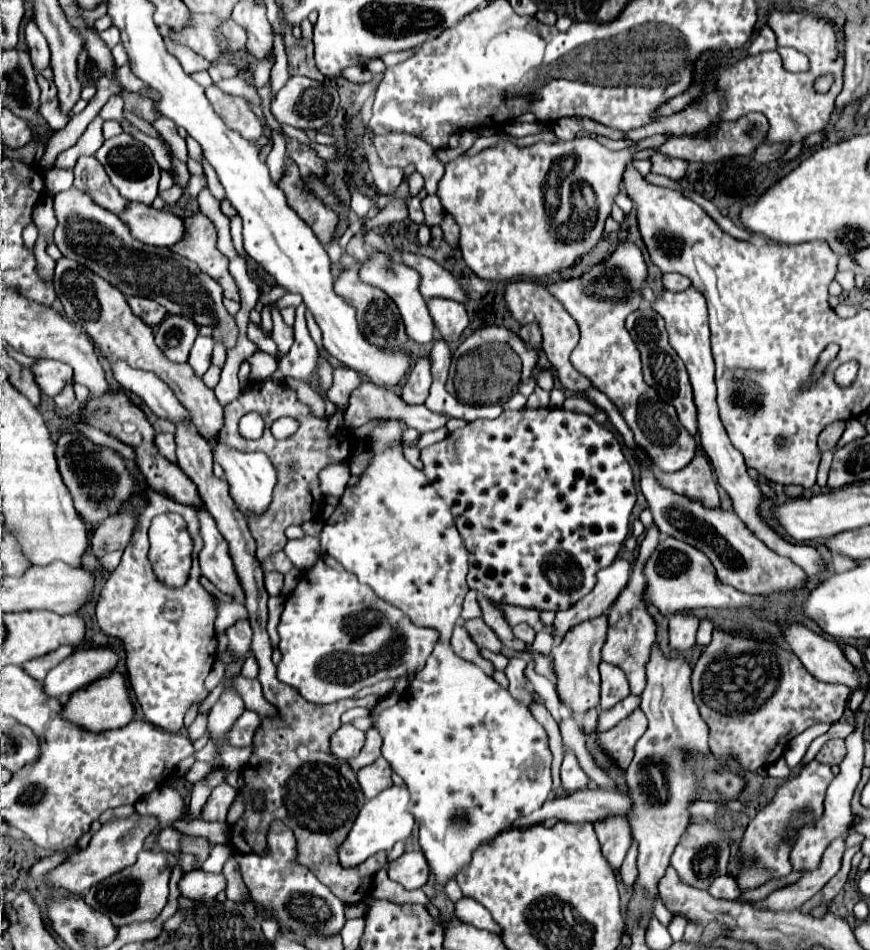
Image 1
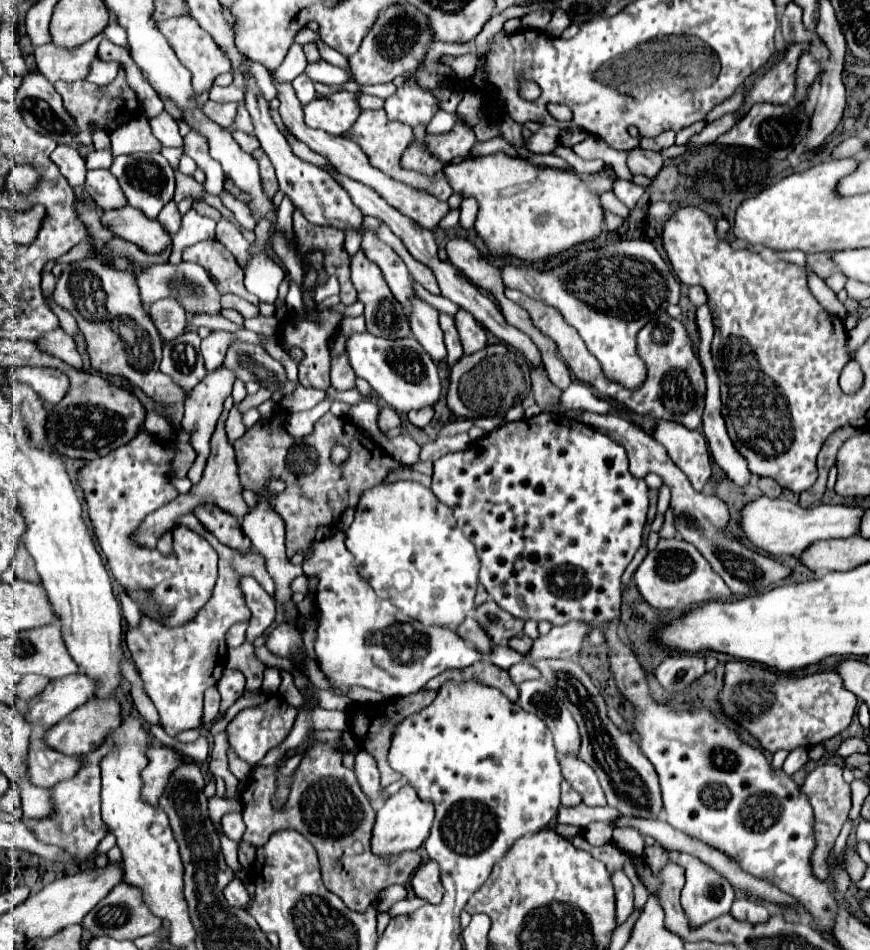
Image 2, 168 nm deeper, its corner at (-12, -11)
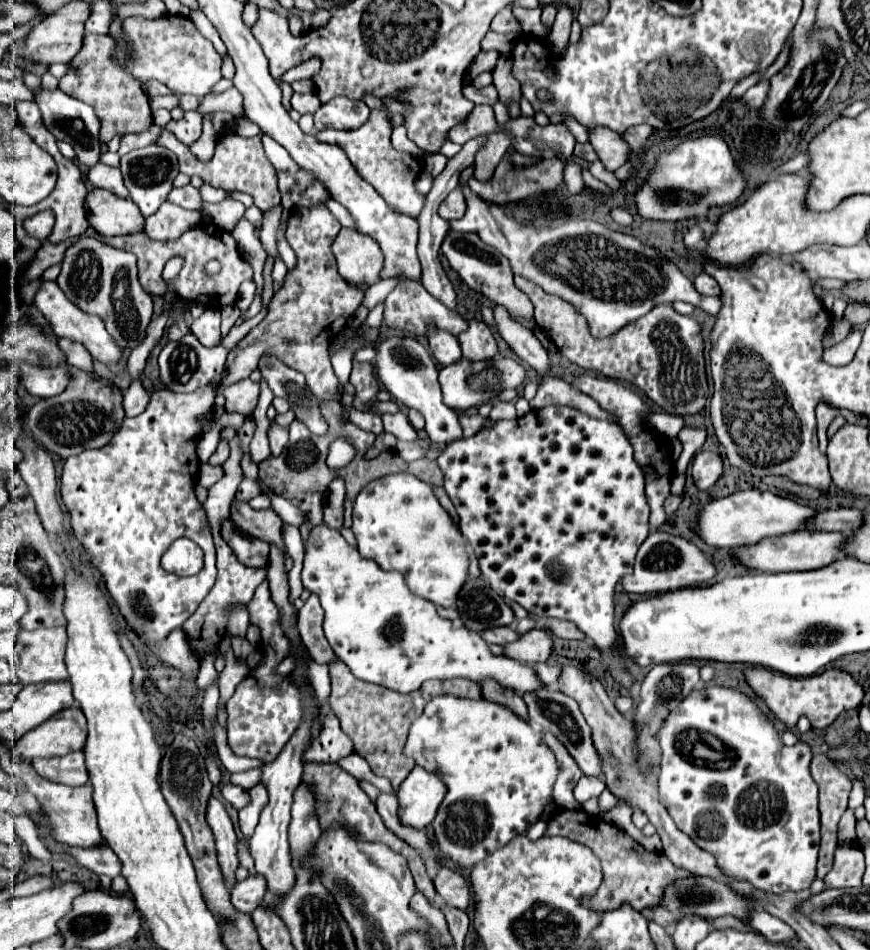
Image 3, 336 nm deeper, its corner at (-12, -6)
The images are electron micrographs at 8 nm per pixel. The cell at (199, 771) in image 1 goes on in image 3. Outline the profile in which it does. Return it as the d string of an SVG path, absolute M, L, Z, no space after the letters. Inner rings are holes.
M225 785L223 787L223 797L235 807L235 809L241 809L241 807L245 807L247 805L247 801L249 801L249 795L247 795L247 791L239 791L235 785Z

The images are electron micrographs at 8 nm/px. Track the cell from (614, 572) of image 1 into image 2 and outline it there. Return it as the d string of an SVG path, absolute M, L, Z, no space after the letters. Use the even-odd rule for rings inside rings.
M565 624L565 626L553 626L549 634L539 636L533 642L533 648L527 652L529 658L541 660L541 658L573 658L583 646L585 636L589 634L589 628L583 624Z

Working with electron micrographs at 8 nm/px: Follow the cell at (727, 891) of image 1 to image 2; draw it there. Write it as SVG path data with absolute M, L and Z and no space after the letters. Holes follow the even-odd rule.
M735 898L731 906L731 916L749 924L765 924L771 918L769 908L761 904L753 904L751 900L745 900L745 898Z

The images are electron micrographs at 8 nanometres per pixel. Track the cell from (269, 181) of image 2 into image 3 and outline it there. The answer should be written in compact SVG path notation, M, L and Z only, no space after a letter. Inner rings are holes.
M163 131L161 137L159 137L159 145L171 149L177 159L179 159L179 171L183 175L199 175L205 183L213 185L213 187L219 187L219 189L225 189L225 191L243 191L243 193L249 193L255 201L255 205L265 213L267 209L275 207L281 203L281 195L279 195L279 189L277 189L277 175L275 175L275 167L269 163L269 159L265 157L265 151L263 151L263 145L261 145L261 139L259 137L251 137L251 139L243 139L239 135L235 135L233 131L225 131L221 133L219 141L217 141L217 147L215 147L215 155L209 163L201 163L197 161L189 147L183 145L173 133L169 131Z

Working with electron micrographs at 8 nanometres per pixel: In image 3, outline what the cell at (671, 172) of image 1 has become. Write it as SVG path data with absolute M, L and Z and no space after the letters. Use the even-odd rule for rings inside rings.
M597 127L597 129L591 129L589 139L607 171L615 171L617 167L625 165L631 147L623 139L623 135L619 135L617 131L611 131L607 127Z

